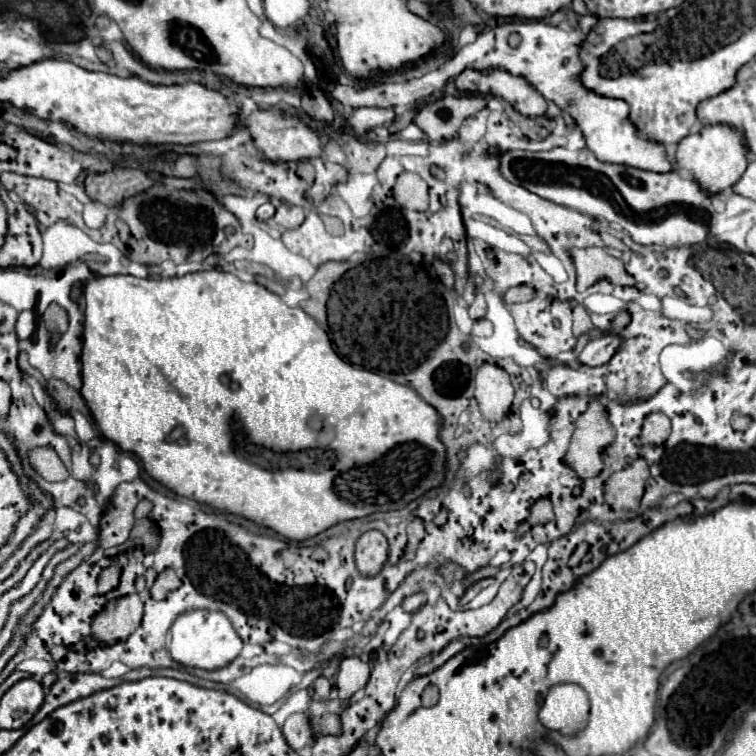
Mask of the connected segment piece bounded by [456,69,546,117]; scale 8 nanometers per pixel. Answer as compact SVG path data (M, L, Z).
M466 69L456 77L456 89L466 93L502 97L526 117L540 117L546 113L546 99L530 83L526 83L524 77L514 77L502 69L490 71L488 75Z

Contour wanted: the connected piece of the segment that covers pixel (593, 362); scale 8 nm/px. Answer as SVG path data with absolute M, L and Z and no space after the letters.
M602 335L600 339L590 339L588 345L584 347L584 351L578 355L578 361L586 367L598 367L610 361L610 357L616 353L616 349L620 347L622 339L616 335Z

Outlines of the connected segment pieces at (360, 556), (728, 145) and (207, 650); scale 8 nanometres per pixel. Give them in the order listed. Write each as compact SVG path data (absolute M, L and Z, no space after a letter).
M366 531L356 543L356 567L362 575L374 577L388 559L388 541L380 531Z
M706 125L698 133L684 137L676 149L676 163L692 173L694 181L706 191L706 195L716 195L718 191L730 189L746 171L746 147L742 133L728 125Z
M188 611L180 615L172 625L172 645L170 655L176 663L186 667L198 667L198 669L220 669L230 665L242 651L242 639L232 629L226 615L220 611Z

